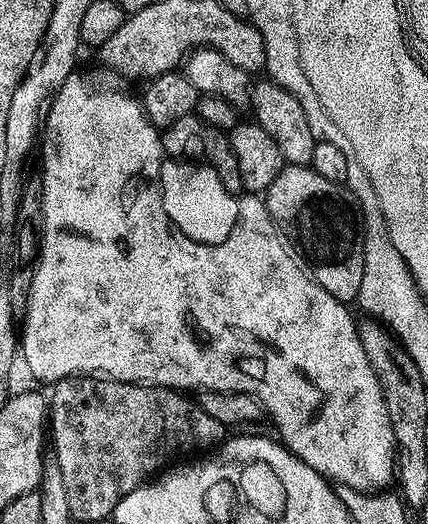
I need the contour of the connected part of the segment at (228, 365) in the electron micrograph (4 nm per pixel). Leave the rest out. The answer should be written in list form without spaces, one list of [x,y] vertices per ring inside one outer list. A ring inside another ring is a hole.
[[[76,69],[75,72],[71,74],[63,84],[61,84],[59,90],[54,93],[54,97],[51,99],[47,107],[46,121],[43,123],[41,129],[41,150],[43,146],[43,171],[41,171],[41,177],[43,179],[43,220],[41,223],[39,253],[37,255],[37,261],[34,263],[33,273],[31,275],[31,292],[27,296],[27,308],[25,311],[25,317],[27,317],[27,319],[25,319],[24,322],[21,322],[21,362],[24,362],[24,364],[27,365],[28,372],[31,373],[37,381],[48,382],[48,384],[60,382],[63,378],[99,375],[109,378],[113,382],[138,382],[145,386],[165,386],[180,392],[219,390],[227,391],[229,393],[251,394],[262,404],[266,413],[269,415],[269,418],[271,416],[272,420],[275,421],[275,426],[279,429],[280,435],[278,434],[278,437],[281,439],[282,445],[286,446],[291,453],[296,454],[305,464],[309,464],[309,468],[313,468],[332,483],[349,486],[354,490],[379,492],[384,488],[390,487],[387,485],[389,485],[390,482],[392,485],[393,479],[396,477],[393,428],[389,424],[389,412],[385,408],[385,400],[383,399],[383,393],[381,392],[381,384],[377,380],[375,369],[373,369],[369,364],[369,356],[365,356],[365,348],[361,348],[359,328],[356,319],[351,319],[351,314],[347,311],[350,309],[333,296],[329,296],[329,292],[325,292],[325,288],[318,286],[310,273],[300,265],[297,258],[297,263],[295,263],[294,256],[290,254],[292,251],[289,249],[288,243],[285,241],[279,227],[275,225],[273,216],[269,216],[269,208],[262,197],[247,192],[238,199],[239,215],[237,216],[237,222],[233,226],[233,230],[229,234],[228,238],[224,240],[223,243],[211,245],[209,243],[194,242],[194,240],[190,239],[185,232],[179,230],[178,227],[175,226],[173,220],[171,220],[166,214],[166,210],[163,207],[162,188],[159,184],[159,169],[161,163],[160,127],[154,126],[151,122],[151,118],[144,109],[142,101],[140,101],[136,95],[134,98],[129,91],[122,90],[122,88],[119,87],[118,82],[120,79],[116,77],[110,69],[107,70]]]

